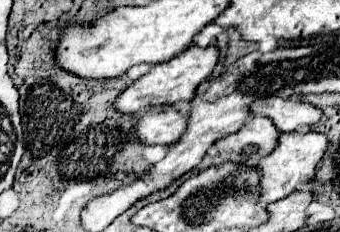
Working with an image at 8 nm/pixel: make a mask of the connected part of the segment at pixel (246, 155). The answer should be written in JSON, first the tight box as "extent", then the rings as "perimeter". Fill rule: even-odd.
{"extent":[216,115,280,165],"perimeter":[[[254,115],[240,131],[230,133],[216,141],[216,153],[224,161],[258,165],[262,157],[270,155],[278,145],[280,131],[274,127],[270,117]]]}

